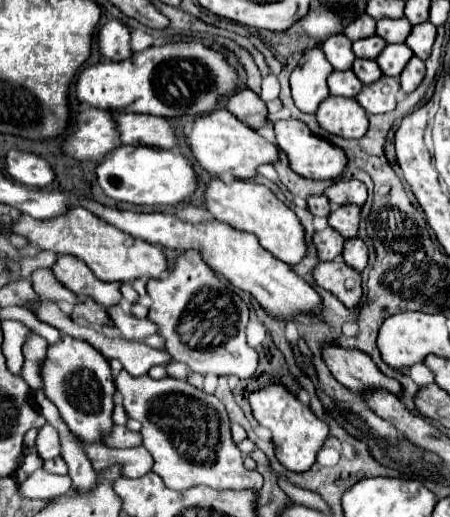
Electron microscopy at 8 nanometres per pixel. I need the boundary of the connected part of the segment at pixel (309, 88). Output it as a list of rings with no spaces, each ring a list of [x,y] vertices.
[[[319,48],[307,50],[291,74],[293,102],[301,112],[315,114],[319,104],[329,96],[327,76],[333,72],[331,64]]]

